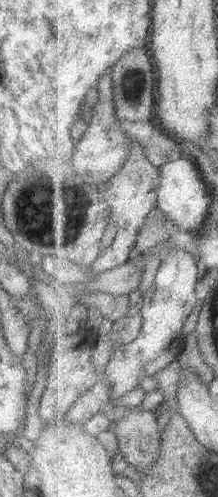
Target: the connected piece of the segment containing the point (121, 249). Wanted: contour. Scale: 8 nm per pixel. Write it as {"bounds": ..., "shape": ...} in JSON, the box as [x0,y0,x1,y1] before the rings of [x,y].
{"bounds":[94,138,160,275],"shape":[[[133,138],[133,148],[128,163],[124,169],[119,171],[116,177],[111,178],[106,199],[112,203],[112,215],[114,215],[114,224],[118,227],[117,237],[113,244],[106,248],[101,257],[94,263],[95,271],[98,275],[115,267],[127,264],[130,260],[130,253],[140,246],[142,226],[145,225],[149,215],[156,211],[158,205],[158,187],[160,187],[160,167],[150,161],[149,155],[146,155],[144,147],[140,145],[138,139]]]}

